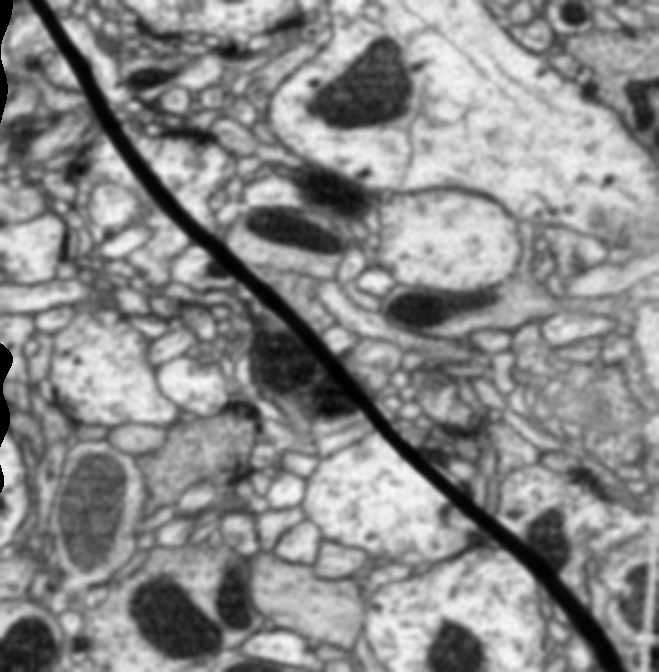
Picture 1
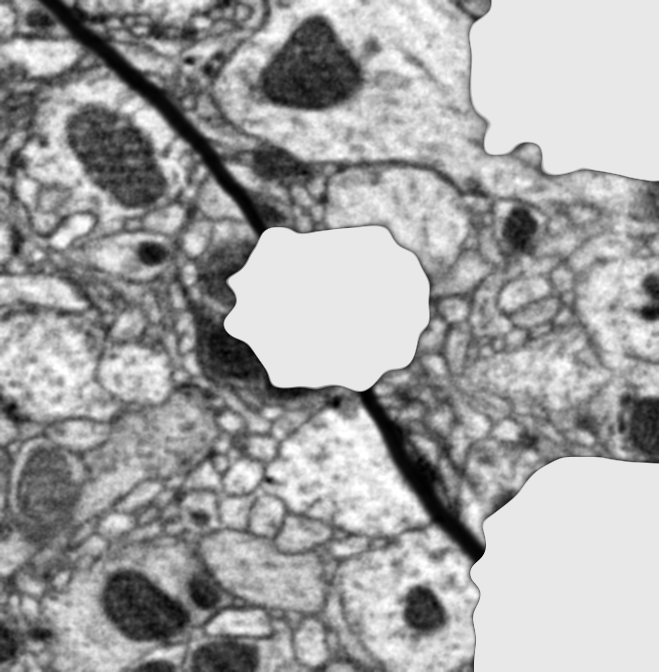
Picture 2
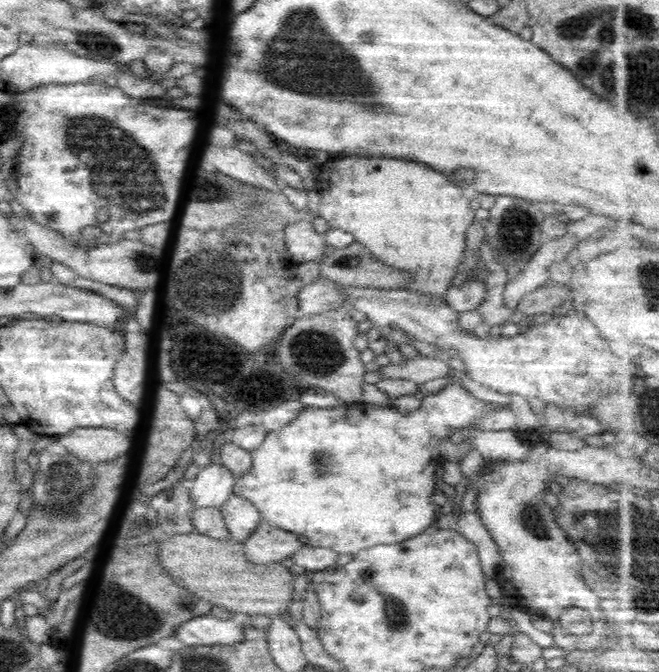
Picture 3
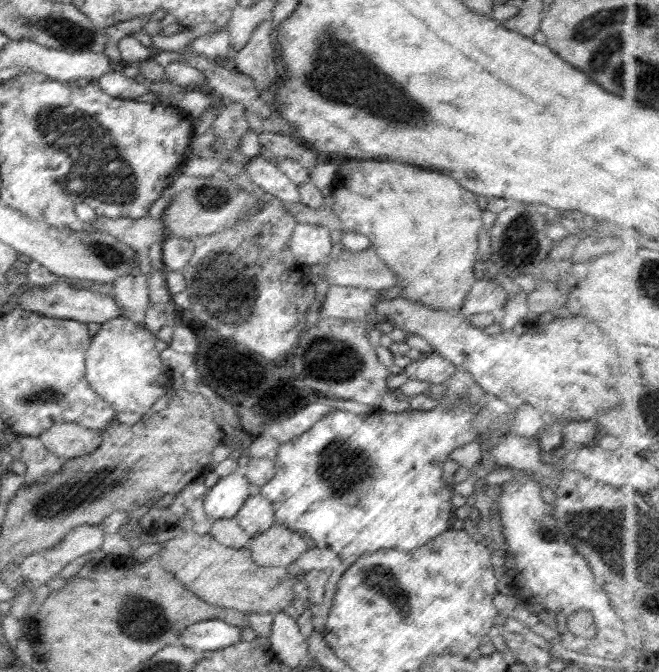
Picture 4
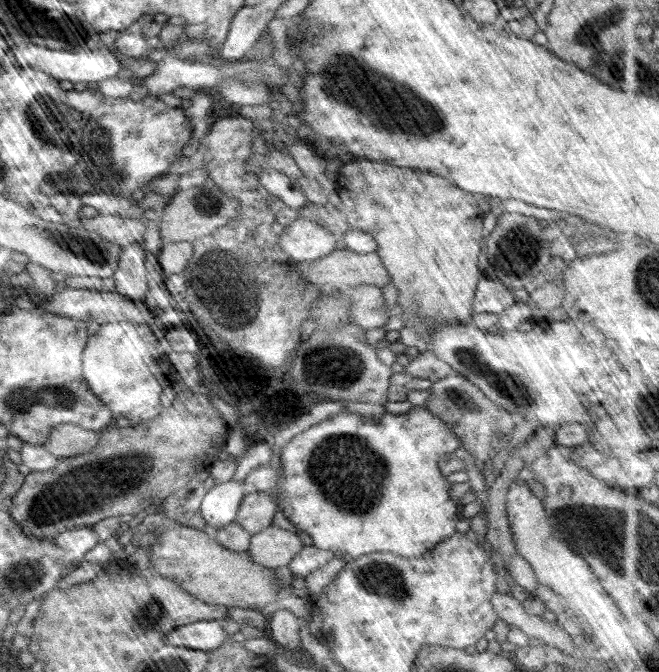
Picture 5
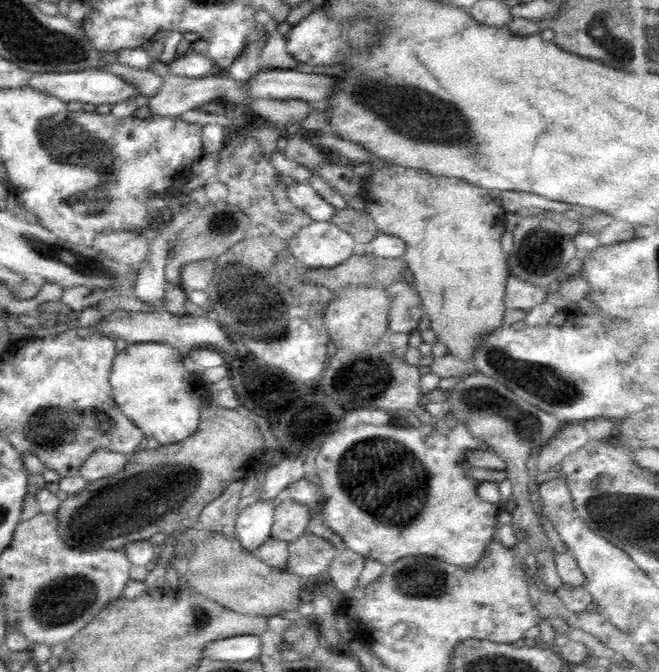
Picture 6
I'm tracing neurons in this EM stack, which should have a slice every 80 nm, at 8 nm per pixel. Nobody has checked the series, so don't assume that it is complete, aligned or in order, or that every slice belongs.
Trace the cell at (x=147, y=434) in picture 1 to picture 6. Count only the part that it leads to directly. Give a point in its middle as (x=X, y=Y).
(x=101, y=463)

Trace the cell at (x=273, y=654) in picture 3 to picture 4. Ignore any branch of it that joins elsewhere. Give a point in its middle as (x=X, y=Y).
(x=287, y=644)

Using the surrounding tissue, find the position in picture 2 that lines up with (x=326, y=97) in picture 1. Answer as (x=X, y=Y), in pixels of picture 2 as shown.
(x=261, y=76)

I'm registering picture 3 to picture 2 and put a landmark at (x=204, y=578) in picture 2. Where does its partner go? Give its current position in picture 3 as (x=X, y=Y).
(x=180, y=583)

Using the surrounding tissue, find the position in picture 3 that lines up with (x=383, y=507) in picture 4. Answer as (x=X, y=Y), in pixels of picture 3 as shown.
(x=372, y=505)

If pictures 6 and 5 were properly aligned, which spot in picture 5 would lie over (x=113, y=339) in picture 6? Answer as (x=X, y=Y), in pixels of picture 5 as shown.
(x=87, y=319)

